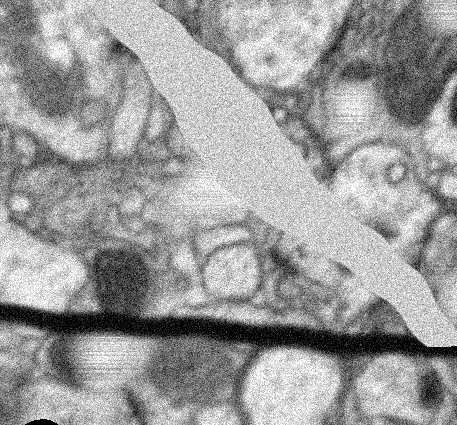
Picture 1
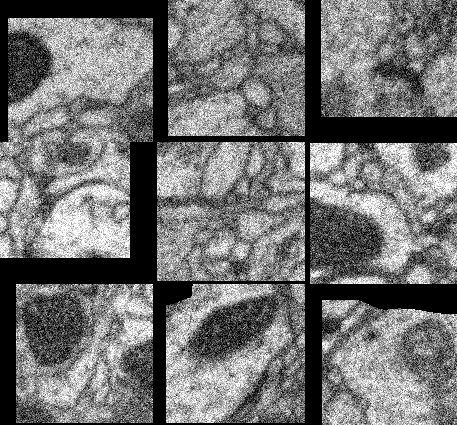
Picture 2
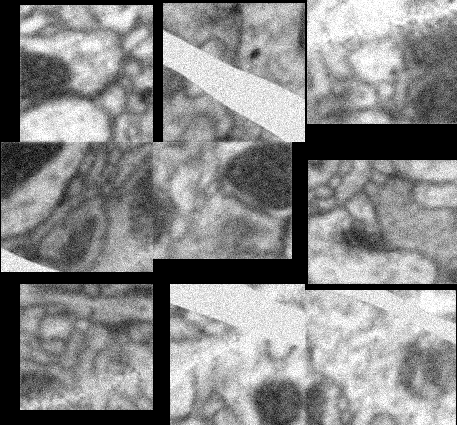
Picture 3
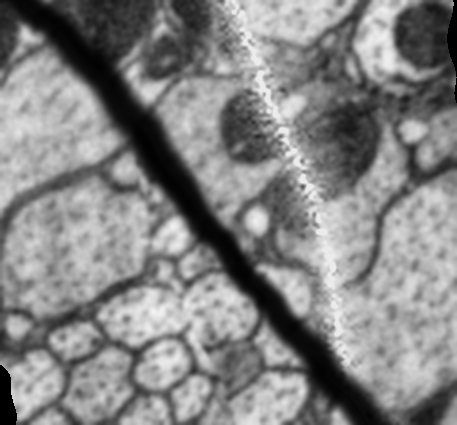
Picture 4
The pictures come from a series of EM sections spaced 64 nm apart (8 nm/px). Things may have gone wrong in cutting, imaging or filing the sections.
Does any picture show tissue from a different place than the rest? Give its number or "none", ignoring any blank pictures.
4

